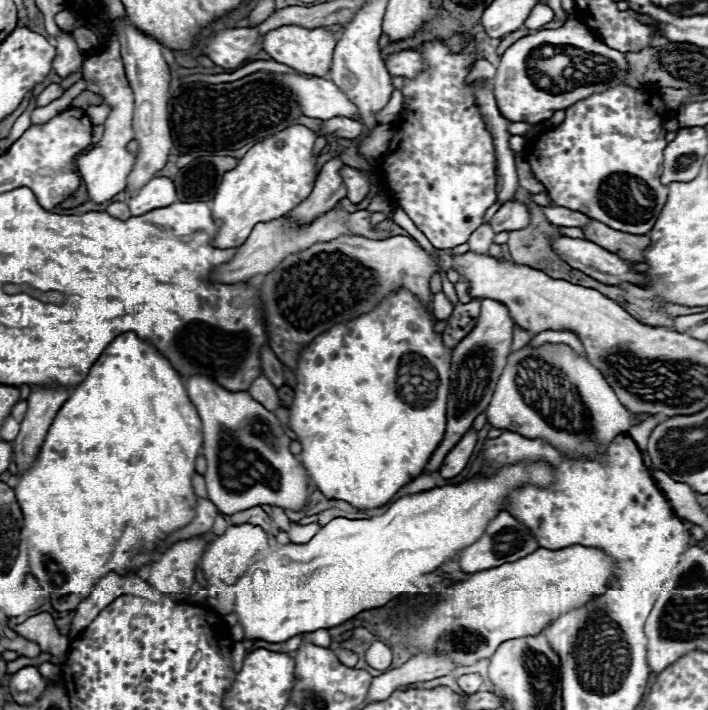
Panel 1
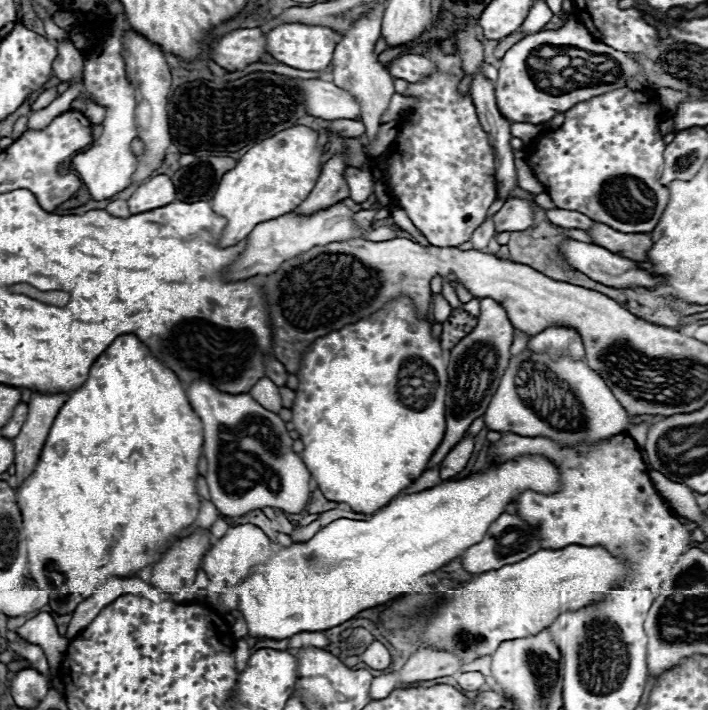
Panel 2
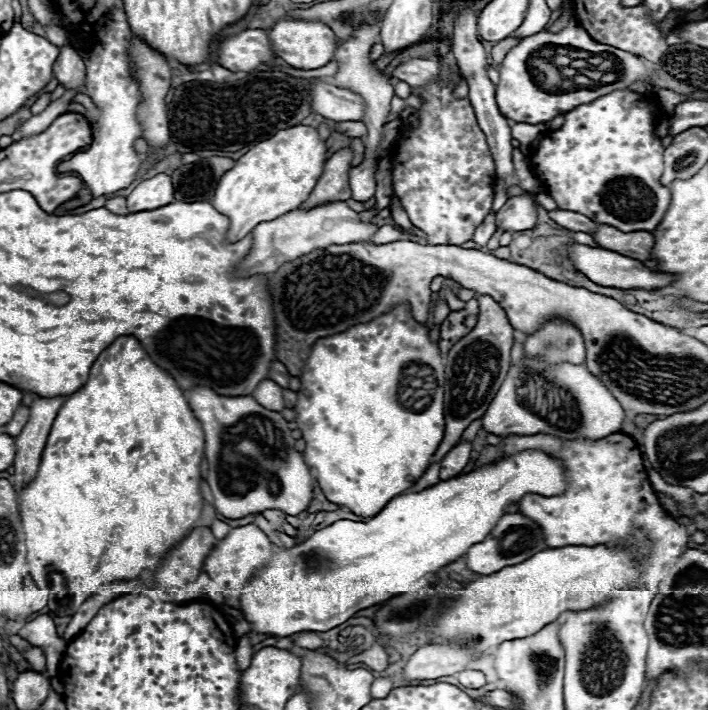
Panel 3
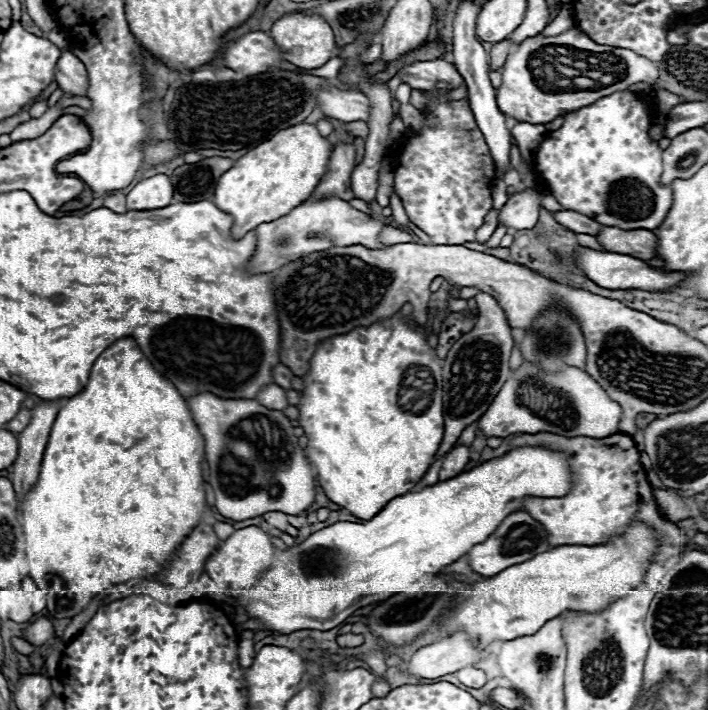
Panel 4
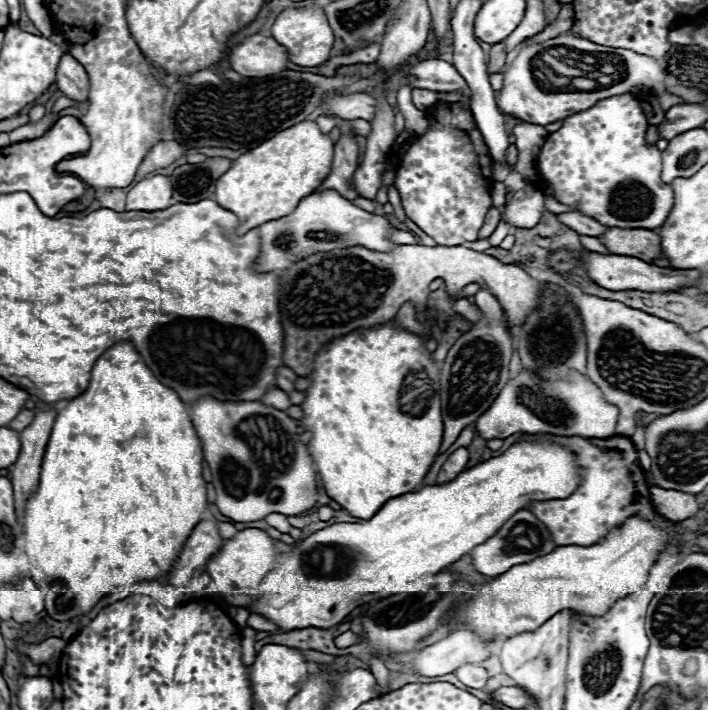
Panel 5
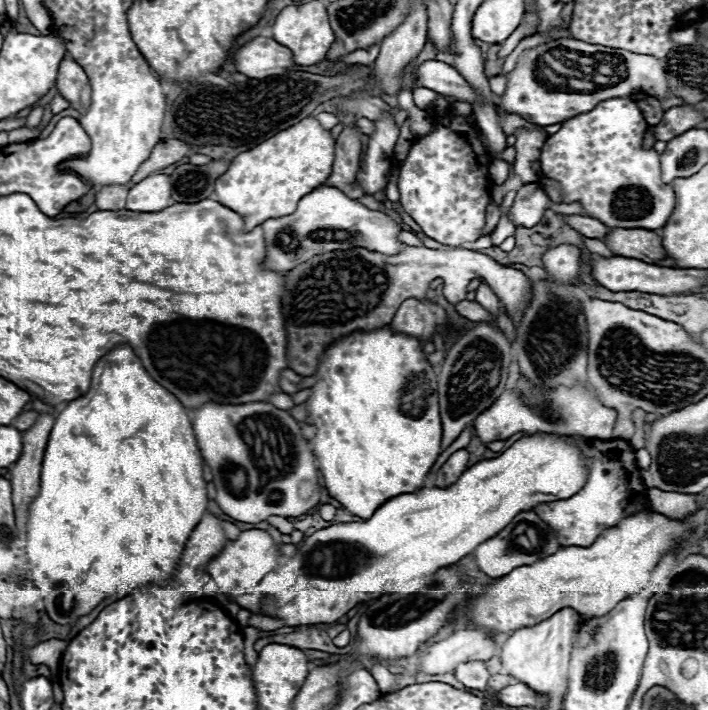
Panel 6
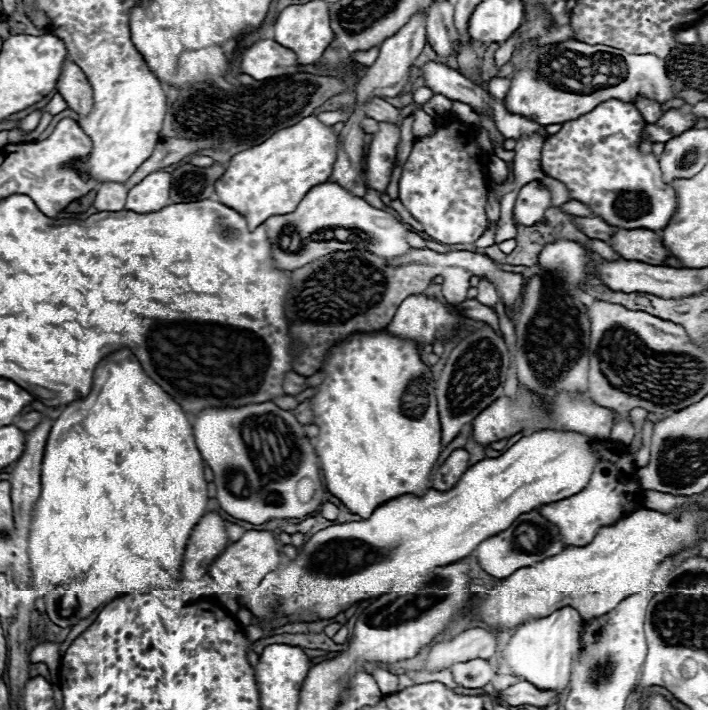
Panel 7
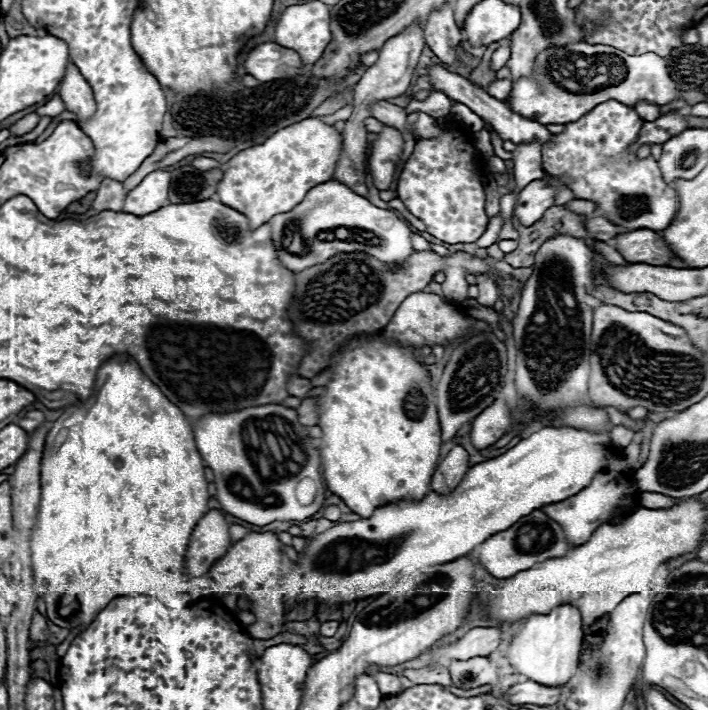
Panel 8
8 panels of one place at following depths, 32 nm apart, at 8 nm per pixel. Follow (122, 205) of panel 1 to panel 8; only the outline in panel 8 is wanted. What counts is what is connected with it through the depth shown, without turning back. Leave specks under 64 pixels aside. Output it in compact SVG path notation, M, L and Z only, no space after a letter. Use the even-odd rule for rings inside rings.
M102 180L102 186L96 192L96 200L94 200L94 208L100 210L114 210L120 212L122 204L126 198L126 190L122 188L122 182L116 180Z

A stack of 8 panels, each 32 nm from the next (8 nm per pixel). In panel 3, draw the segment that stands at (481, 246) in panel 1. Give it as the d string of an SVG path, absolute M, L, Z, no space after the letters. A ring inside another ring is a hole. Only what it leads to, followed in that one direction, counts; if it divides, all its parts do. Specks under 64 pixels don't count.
M488 214L488 216L484 218L484 222L482 222L482 224L476 228L472 242L476 242L478 246L486 246L486 244L488 244L488 240L492 238L492 234L494 234L494 232L496 232L494 214Z

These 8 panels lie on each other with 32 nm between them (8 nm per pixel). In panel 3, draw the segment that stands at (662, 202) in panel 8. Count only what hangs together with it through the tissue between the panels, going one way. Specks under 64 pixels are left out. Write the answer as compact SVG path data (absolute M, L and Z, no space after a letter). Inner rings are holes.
M628 88L614 90L590 104L580 104L566 112L566 122L558 130L548 132L536 146L530 156L534 174L546 184L548 194L556 200L560 210L582 212L594 222L622 228L622 232L652 232L670 206L670 190L660 184L664 146L654 134L658 112L660 108L654 100Z

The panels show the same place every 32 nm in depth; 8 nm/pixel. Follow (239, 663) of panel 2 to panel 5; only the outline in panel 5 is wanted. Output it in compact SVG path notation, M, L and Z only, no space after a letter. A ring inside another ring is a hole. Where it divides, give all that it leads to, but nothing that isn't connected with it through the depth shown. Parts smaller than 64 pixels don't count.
M248 628L248 632L242 632L242 664L246 664L246 666L252 666L254 658L256 658L254 636L256 636L256 630L252 630L252 628Z

